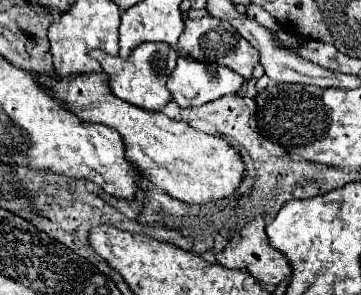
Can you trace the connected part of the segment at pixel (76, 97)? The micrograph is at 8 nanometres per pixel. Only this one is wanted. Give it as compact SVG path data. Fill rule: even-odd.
M104 73L78 75L76 79L54 79L54 87L48 87L56 99L62 99L70 111L80 119L92 123L104 123L114 127L124 137L126 159L134 163L148 181L164 189L170 197L190 205L218 203L236 193L246 177L246 165L240 153L228 145L222 137L208 135L192 129L182 121L172 121L164 113L150 113L134 107L116 95L108 87Z

